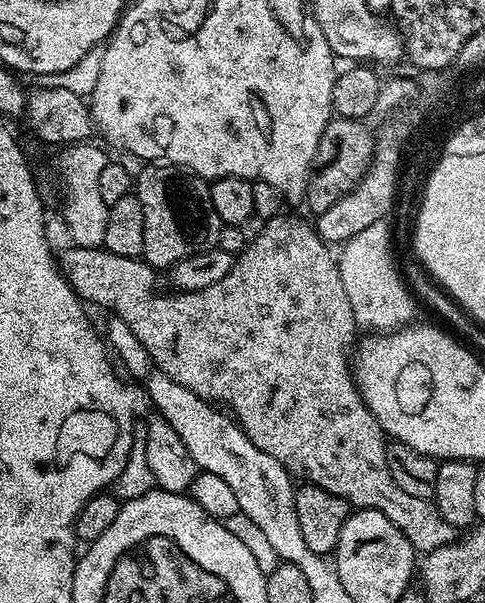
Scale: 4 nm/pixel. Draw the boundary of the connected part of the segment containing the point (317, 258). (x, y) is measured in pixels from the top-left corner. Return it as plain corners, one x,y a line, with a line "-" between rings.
280,215
270,218
264,225
267,226
256,237
253,237
253,240
242,253
234,258
229,275
225,275
225,279
213,283
213,287
205,287
201,291
158,293
155,290
156,270
152,269
146,261
137,257
113,255
108,249
102,247
94,249
84,245
70,247
71,249
64,251
63,257
61,253
61,268
69,284
75,288
75,293
79,298
84,302
90,303
92,301
95,305
104,305
105,308
112,309
110,312
125,322
129,331
133,331
133,335
137,335
141,347
145,347
154,368
160,369
165,375
169,375
169,379
181,383
181,387
193,391
198,397
203,397
205,400
218,403
223,407
231,405
232,410
230,409
230,412
240,427
247,432
251,442
257,447
261,447
261,451
273,455
273,459
277,459
277,463
285,466
288,473
296,478
303,477
299,479
302,479
306,484
316,485
341,499
345,499
348,505
355,509
381,511
385,515
385,519
389,519
389,523
393,523
393,527
397,527
397,531
401,531
401,535
405,535
405,539
409,539
409,543
416,554
426,555
437,551
437,547
453,544
457,539
457,530
449,523
445,523
445,519
441,519
434,500
426,501
425,499
417,499
417,495
408,495
406,491
401,491
401,487
397,487
393,475
389,475
389,463
385,463
387,441
384,431
377,423
373,411
369,411
369,407
363,402
359,388
355,385
353,346
357,341
357,336
355,337
357,326
353,307
349,307
349,295
345,295
345,287
341,283
336,254
334,252
331,254
327,250
330,249
328,242
319,236
319,230
312,222
310,225
309,222
302,221
299,217

